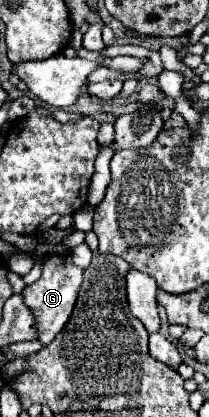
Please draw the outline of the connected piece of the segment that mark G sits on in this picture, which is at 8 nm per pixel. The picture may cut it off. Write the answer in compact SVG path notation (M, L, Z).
M51 253L47 257L39 257L39 263L43 265L41 279L35 281L33 285L27 285L21 295L23 295L25 305L31 309L33 317L35 317L37 341L41 345L49 345L71 317L71 311L73 311L73 305L77 301L77 293L79 293L79 287L83 281L83 269L71 261L69 253L63 253L63 255Z

